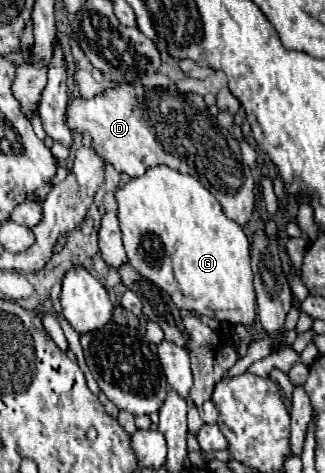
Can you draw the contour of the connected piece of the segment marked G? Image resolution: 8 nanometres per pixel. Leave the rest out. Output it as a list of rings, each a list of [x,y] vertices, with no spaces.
[[[158,164],[146,170],[144,176],[130,178],[118,186],[118,222],[128,254],[128,264],[144,278],[160,286],[180,310],[194,310],[198,314],[214,312],[212,318],[232,324],[252,324],[256,318],[256,298],[252,288],[250,268],[250,244],[244,230],[228,220],[220,202],[190,174],[182,174],[166,164]]]

